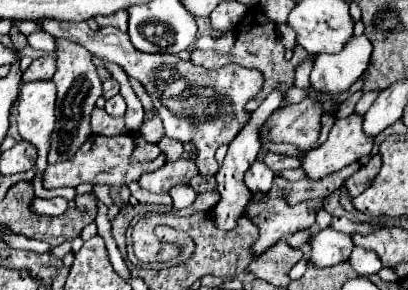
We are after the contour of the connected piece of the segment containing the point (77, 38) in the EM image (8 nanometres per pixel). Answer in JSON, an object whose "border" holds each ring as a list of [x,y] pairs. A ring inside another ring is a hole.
{"border":[[[46,19],[40,21],[42,29],[52,37],[62,37],[86,47],[92,55],[120,65],[128,77],[138,79],[144,89],[150,93],[156,115],[160,115],[164,123],[164,133],[180,143],[192,143],[198,149],[196,165],[200,167],[200,175],[214,175],[218,169],[214,167],[214,153],[220,145],[232,143],[232,139],[248,125],[250,113],[244,105],[256,97],[256,91],[264,85],[264,75],[258,69],[244,69],[242,65],[230,63],[218,71],[210,71],[190,61],[180,59],[178,55],[166,53],[142,53],[134,49],[128,39],[128,33],[118,31],[116,27],[100,27],[92,31],[86,21],[82,23],[64,23]]]}

